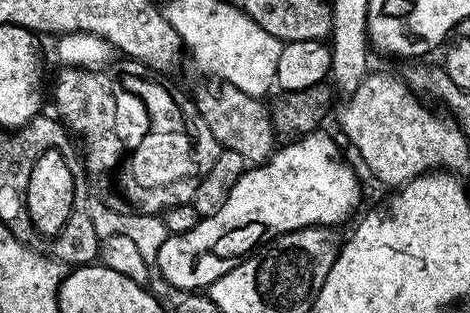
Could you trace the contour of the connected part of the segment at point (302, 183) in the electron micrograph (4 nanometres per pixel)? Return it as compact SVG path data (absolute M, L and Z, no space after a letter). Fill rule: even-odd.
M325 132L309 134L305 138L290 141L274 149L268 162L246 169L231 188L229 198L215 215L200 219L190 231L182 234L170 233L157 249L155 266L161 269L162 276L175 289L201 292L270 240L308 226L336 227L336 222L343 221L360 202L361 182L357 179L356 172L341 159L341 150L337 147L336 140L328 138Z

